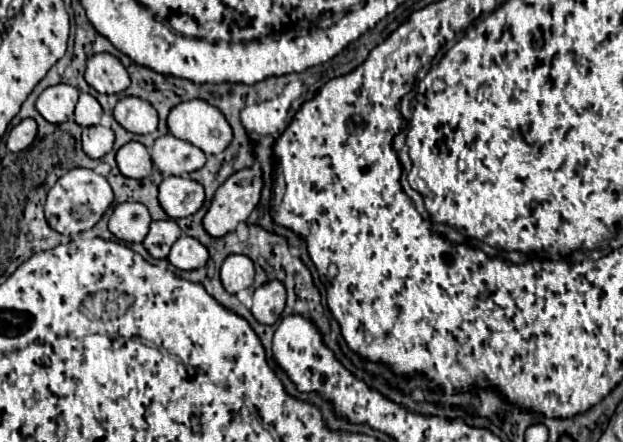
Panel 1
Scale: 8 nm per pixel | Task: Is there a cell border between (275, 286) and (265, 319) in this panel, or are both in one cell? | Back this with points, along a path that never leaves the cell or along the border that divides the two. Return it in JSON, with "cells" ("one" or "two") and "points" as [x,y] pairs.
{"cells":"one","points":[[260,305]]}

